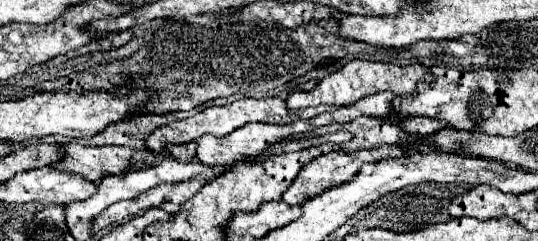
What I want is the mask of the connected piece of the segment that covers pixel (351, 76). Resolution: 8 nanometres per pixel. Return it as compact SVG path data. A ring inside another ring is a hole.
M351 60L341 70L325 76L311 92L295 92L287 98L287 106L291 110L295 108L307 108L307 106L321 106L321 104L353 104L359 98L365 98L369 94L377 94L383 90L393 90L397 96L407 96L415 92L417 82L429 80L431 72L423 64L409 64L409 66L395 66L395 64L383 64L383 62L369 62L369 60Z

